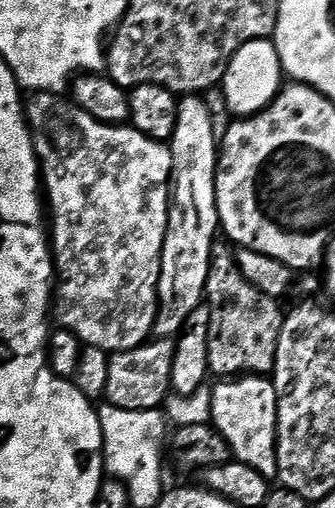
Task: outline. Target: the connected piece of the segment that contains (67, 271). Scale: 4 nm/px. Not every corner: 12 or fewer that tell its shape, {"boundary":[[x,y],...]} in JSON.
{"boundary":[[36,93],[54,319],[149,342],[172,148]]}

